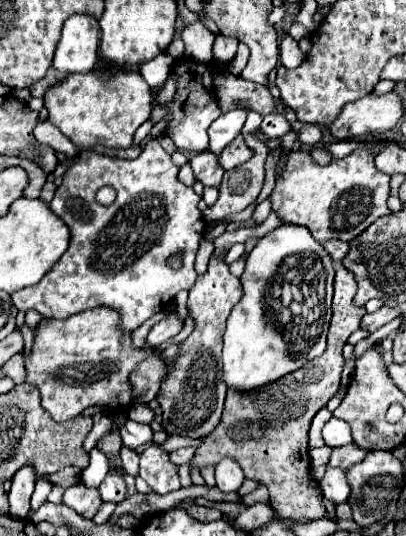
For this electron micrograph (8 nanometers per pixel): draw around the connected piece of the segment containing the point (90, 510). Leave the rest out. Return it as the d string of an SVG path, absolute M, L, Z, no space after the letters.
M78 481L72 487L68 487L64 497L62 497L62 501L68 507L76 509L86 519L92 519L98 513L98 509L102 507L102 503L104 503L102 497L100 497L100 491L86 487L82 481Z

